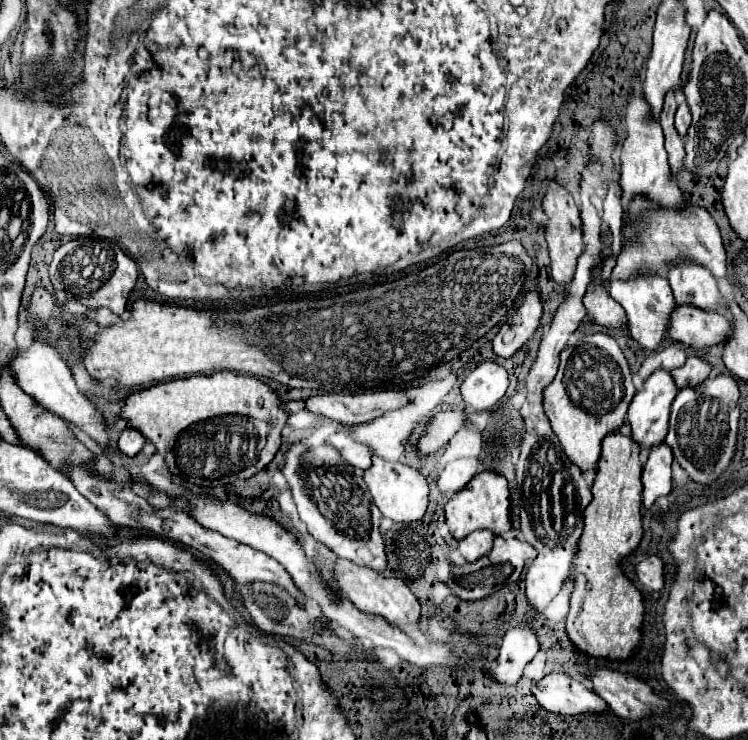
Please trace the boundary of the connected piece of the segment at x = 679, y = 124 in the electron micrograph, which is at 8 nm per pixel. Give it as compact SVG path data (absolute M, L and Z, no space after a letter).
M680 104L678 110L676 110L676 130L680 136L684 136L688 132L688 126L692 124L692 114L690 114L690 108L688 104Z

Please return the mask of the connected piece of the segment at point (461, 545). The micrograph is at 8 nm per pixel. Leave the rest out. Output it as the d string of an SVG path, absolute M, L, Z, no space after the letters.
M476 530L476 532L472 532L470 536L466 536L464 540L458 542L458 552L466 558L466 562L476 562L478 558L490 554L492 540L494 540L492 532Z

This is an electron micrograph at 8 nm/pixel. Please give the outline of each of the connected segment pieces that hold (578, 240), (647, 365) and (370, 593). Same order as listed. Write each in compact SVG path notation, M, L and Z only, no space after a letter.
M552 186L546 192L546 198L542 202L546 216L550 218L548 228L546 228L546 242L548 242L548 252L550 252L550 274L552 280L562 286L566 290L566 286L570 286L572 278L574 278L574 270L576 270L576 260L580 258L582 250L584 250L584 238L582 238L582 218L580 212L574 204L574 198L560 186Z
M672 344L672 346L666 346L666 348L656 350L654 354L650 354L650 356L644 360L638 376L640 376L642 380L646 380L654 370L660 370L660 368L662 368L662 370L666 370L666 372L672 372L674 368L684 366L684 362L686 362L686 352L684 352L684 348L678 346L678 344Z
M338 558L338 568L336 568L336 578L340 582L340 588L344 594L358 606L358 610L366 610L366 614L382 614L388 622L394 622L400 630L404 630L408 624L418 626L420 622L420 602L416 596L410 592L410 588L400 580L400 578L386 578L370 568L356 566L352 562L346 562Z

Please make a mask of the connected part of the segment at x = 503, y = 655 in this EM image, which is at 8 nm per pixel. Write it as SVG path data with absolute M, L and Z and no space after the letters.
M512 626L500 646L500 654L492 666L492 680L500 686L516 686L524 666L536 656L540 644L530 626Z

